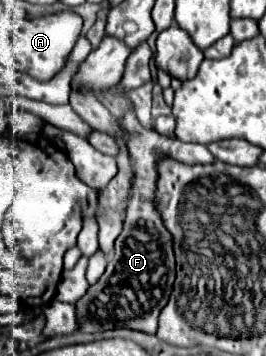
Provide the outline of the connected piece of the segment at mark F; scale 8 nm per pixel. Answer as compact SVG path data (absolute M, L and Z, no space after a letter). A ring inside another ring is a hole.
M129 110L123 118L123 128L127 128L127 152L135 160L133 172L133 196L127 204L127 216L121 234L115 240L115 256L107 262L103 276L89 286L89 290L73 302L77 330L87 334L97 334L115 328L131 328L147 334L155 334L157 316L169 300L175 282L175 252L173 236L165 228L161 214L155 208L155 186L157 186L157 160L169 156L183 164L213 164L215 158L201 144L187 144L175 136L161 136L155 130L145 130L135 112Z

